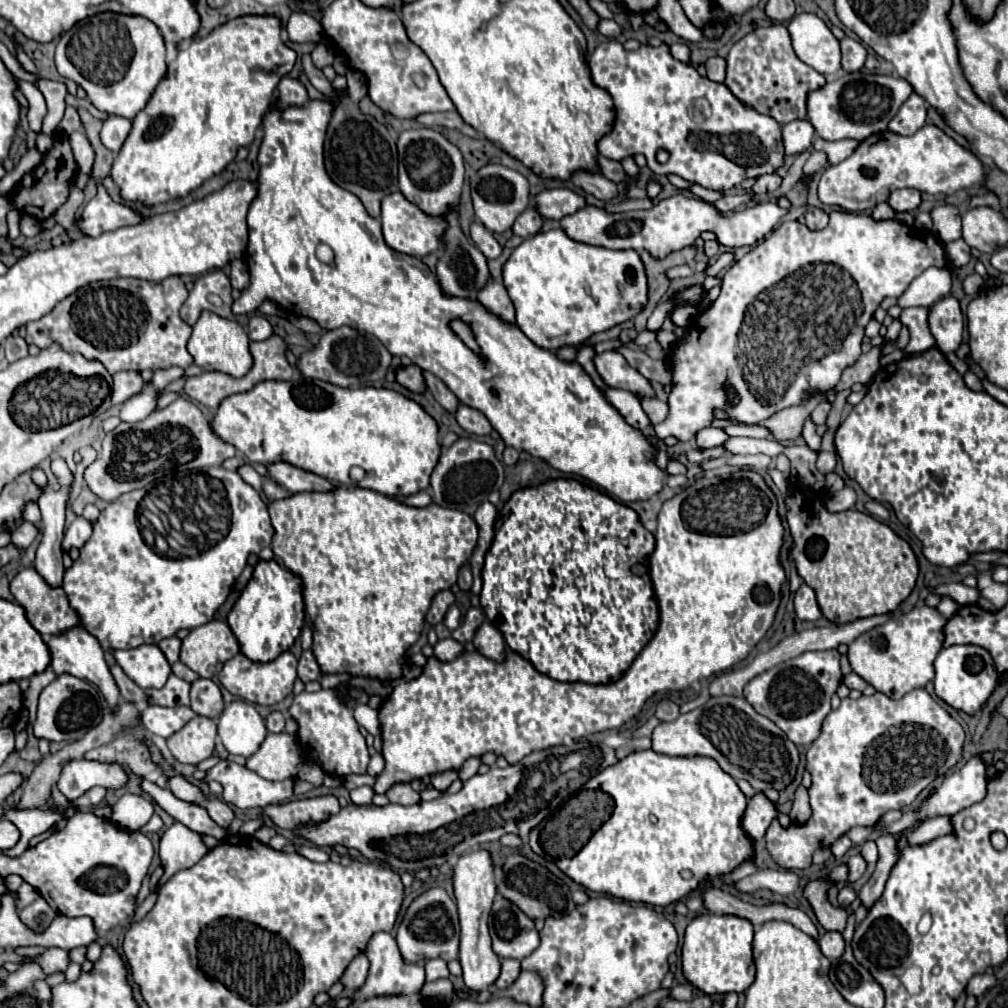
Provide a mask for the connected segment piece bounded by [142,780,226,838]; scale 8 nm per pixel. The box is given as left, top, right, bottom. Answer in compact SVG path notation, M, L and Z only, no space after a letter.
M148 780L142 782L142 790L148 792L158 802L160 808L164 808L172 818L176 818L190 830L194 830L198 834L210 834L216 838L226 836L226 832L218 824L214 824L214 820L210 820L206 808L202 808L198 804L190 804L186 800L178 800L168 788L160 788Z

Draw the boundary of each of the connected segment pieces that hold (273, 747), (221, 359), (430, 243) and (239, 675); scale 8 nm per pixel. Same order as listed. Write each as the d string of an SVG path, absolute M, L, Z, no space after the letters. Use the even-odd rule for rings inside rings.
M288 732L268 734L260 748L246 760L246 768L264 780L286 780L298 774L304 752Z
M202 312L196 326L192 328L192 336L188 340L188 352L192 354L194 364L198 364L202 370L220 370L240 378L252 368L252 356L250 356L248 344L250 344L250 338L236 320L222 318L214 312Z
M394 192L382 200L382 232L386 244L402 254L422 258L442 248L442 236L446 232L444 216L428 216L416 204L408 202L400 192Z
M282 652L276 660L262 664L262 662L248 660L244 654L236 654L224 664L224 668L218 674L218 680L222 682L226 690L230 690L234 696L246 702L272 706L272 704L282 702L292 692L292 686L296 680L296 658L292 652Z

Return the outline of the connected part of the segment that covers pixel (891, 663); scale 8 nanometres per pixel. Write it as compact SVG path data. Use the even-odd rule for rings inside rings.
M914 606L910 612L876 626L848 646L852 670L890 698L902 698L914 688L924 688L934 678L934 658L944 644L946 618L930 606Z

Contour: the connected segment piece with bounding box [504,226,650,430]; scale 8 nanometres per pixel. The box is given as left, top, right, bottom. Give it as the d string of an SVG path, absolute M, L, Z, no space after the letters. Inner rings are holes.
M558 226L550 232L540 232L536 236L526 238L518 248L514 248L512 256L508 258L508 262L504 264L504 286L512 298L512 304L516 308L516 324L518 328L522 328L522 332L540 348L546 350L558 350L562 346L570 346L576 344L580 346L576 362L584 366L584 370L590 374L590 378L594 380L594 384L598 384L598 388L604 390L606 398L610 404L614 404L618 408L618 412L626 418L628 424L646 430L650 426L648 416L644 414L640 400L626 390L616 390L616 388L608 388L596 374L596 368L592 364L592 356L594 350L588 346L582 346L586 338L590 338L596 332L604 332L616 324L622 324L630 318L634 318L646 304L646 274L644 274L644 266L640 262L639 254L632 249L628 250L610 250L608 248L600 248L600 246L590 246L590 244L582 244L576 242L572 238L566 236L566 232Z

